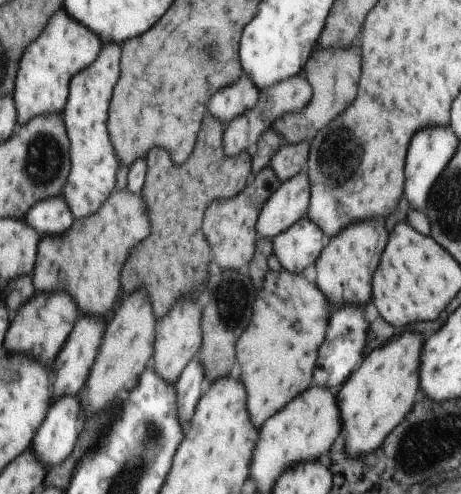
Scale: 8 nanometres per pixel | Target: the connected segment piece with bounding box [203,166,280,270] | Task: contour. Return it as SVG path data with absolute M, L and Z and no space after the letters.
M269 166L263 167L253 178L243 192L237 192L231 198L213 200L204 211L205 240L209 242L209 248L213 250L213 260L220 270L242 270L247 266L249 258L252 258L256 252L255 230L253 230L255 218L259 211L263 210L261 206L264 206L269 196L272 196L280 185L275 172Z

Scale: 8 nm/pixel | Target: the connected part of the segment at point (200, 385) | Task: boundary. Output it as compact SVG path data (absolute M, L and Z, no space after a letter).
M198 357L193 358L180 372L174 386L177 398L177 418L181 420L181 429L185 431L195 405L206 387L203 366Z

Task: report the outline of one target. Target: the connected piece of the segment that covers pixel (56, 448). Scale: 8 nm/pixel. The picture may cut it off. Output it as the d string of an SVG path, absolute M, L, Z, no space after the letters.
M61 396L57 402L53 402L53 408L49 406L44 422L40 424L31 450L39 464L55 466L69 456L79 436L81 418L77 400L71 396Z

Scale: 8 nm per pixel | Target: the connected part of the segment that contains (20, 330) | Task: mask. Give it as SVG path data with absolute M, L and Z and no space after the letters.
M35 292L27 303L21 304L14 312L13 320L9 324L8 335L5 336L5 350L8 352L23 352L23 355L31 356L33 360L50 364L55 359L55 354L60 352L59 348L67 342L68 335L76 324L77 312L71 298L63 292L59 294L45 294Z

